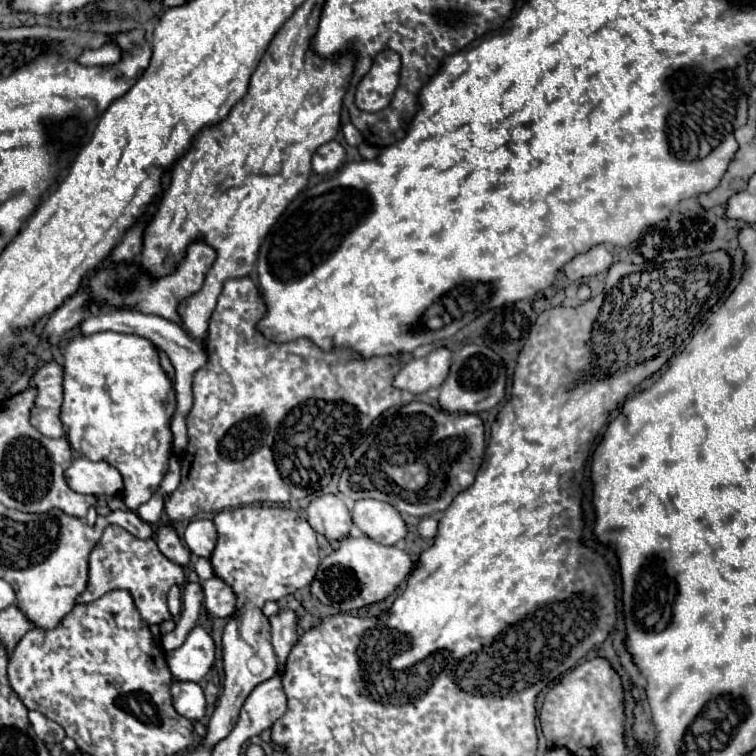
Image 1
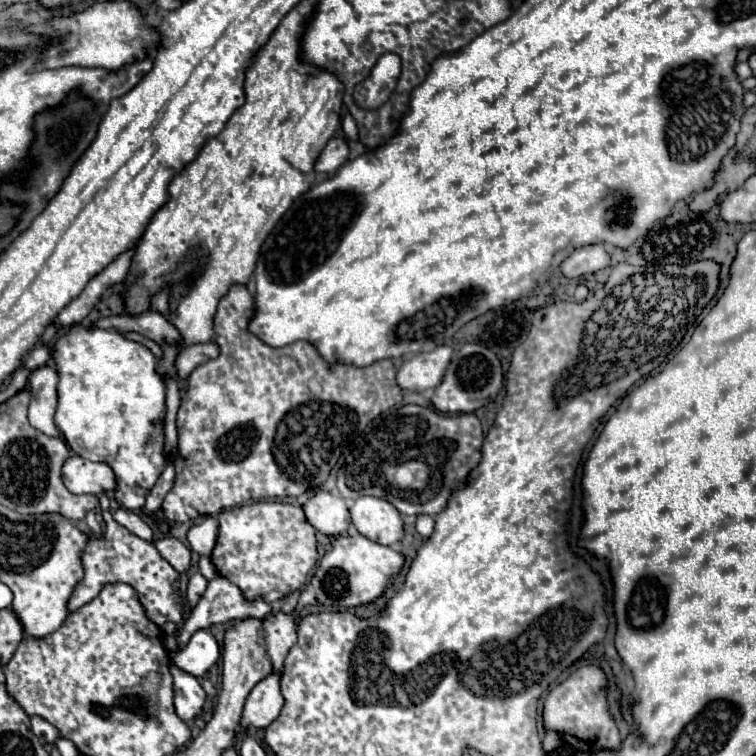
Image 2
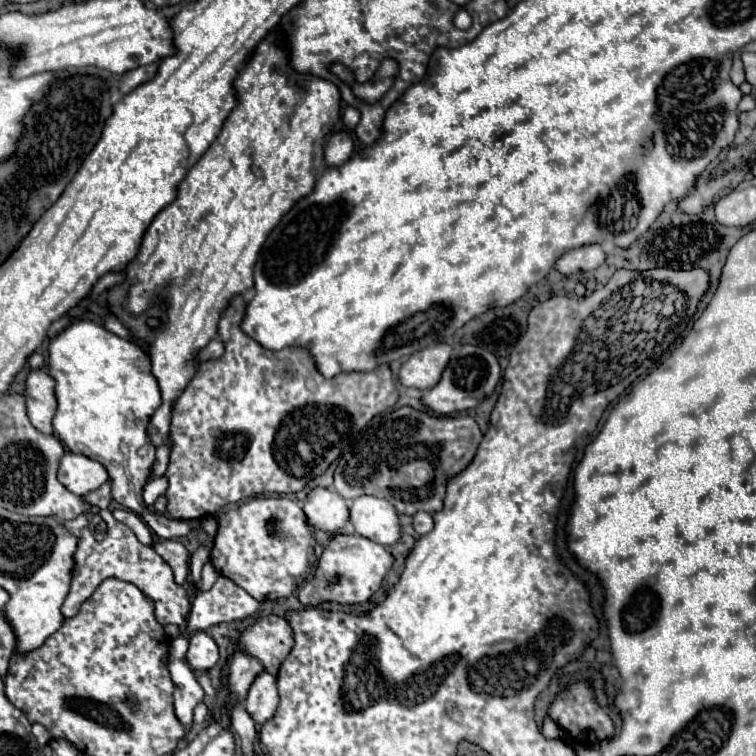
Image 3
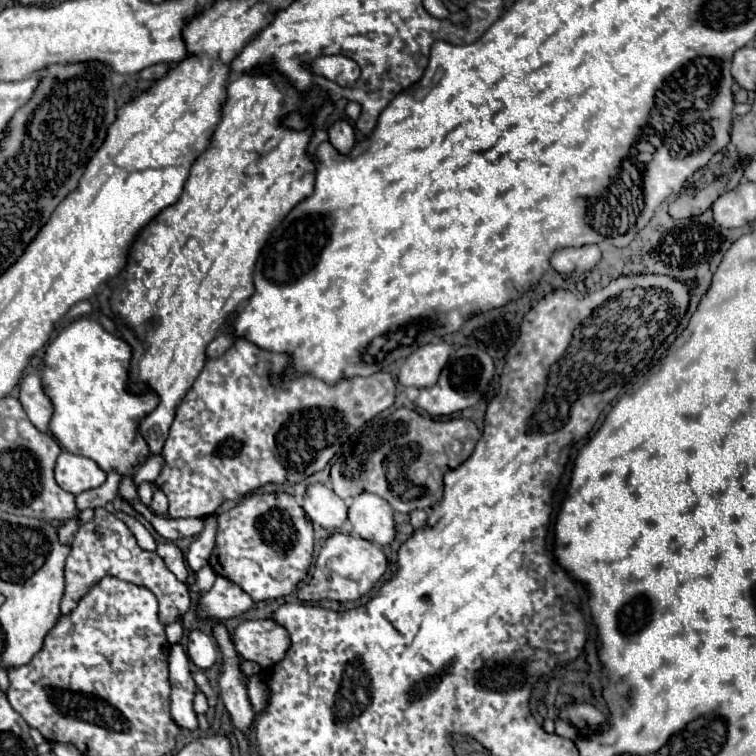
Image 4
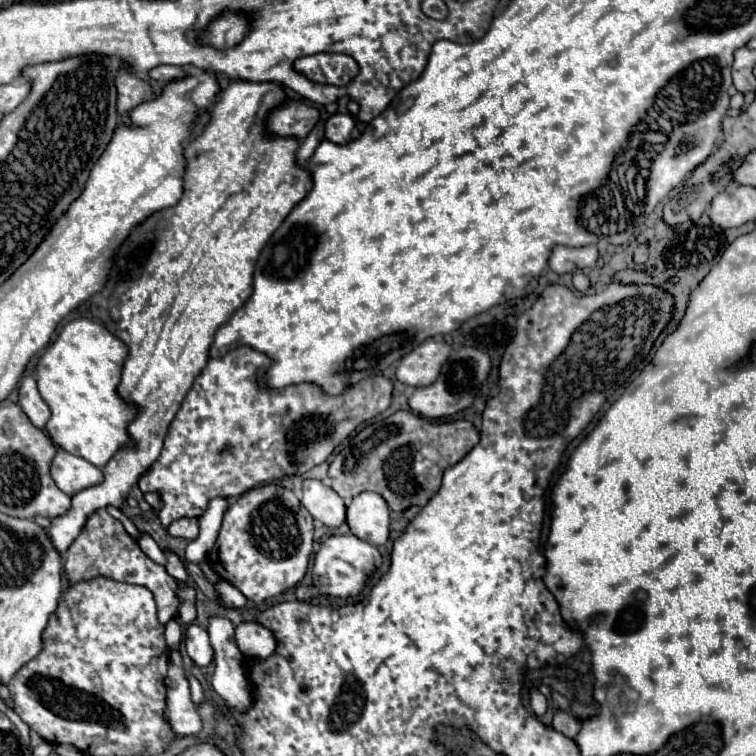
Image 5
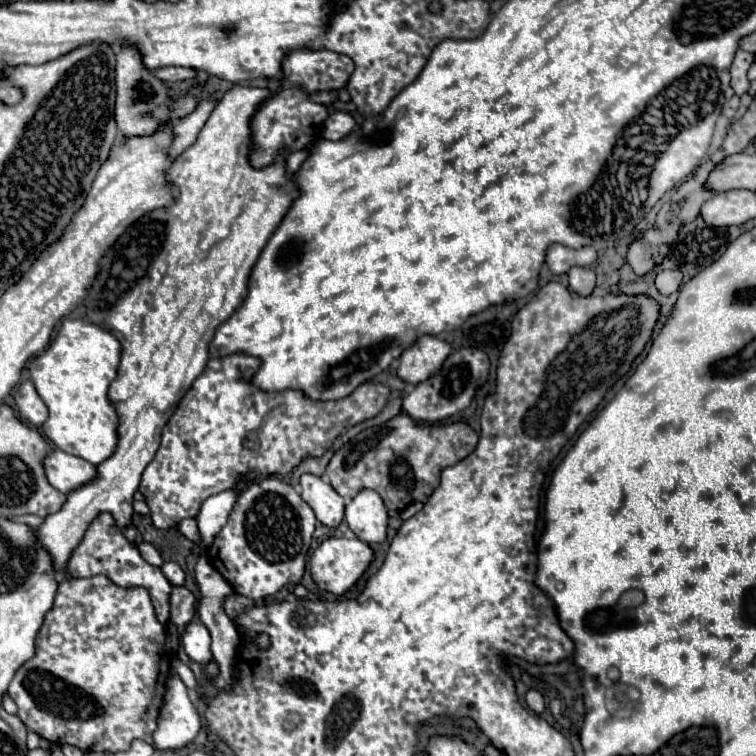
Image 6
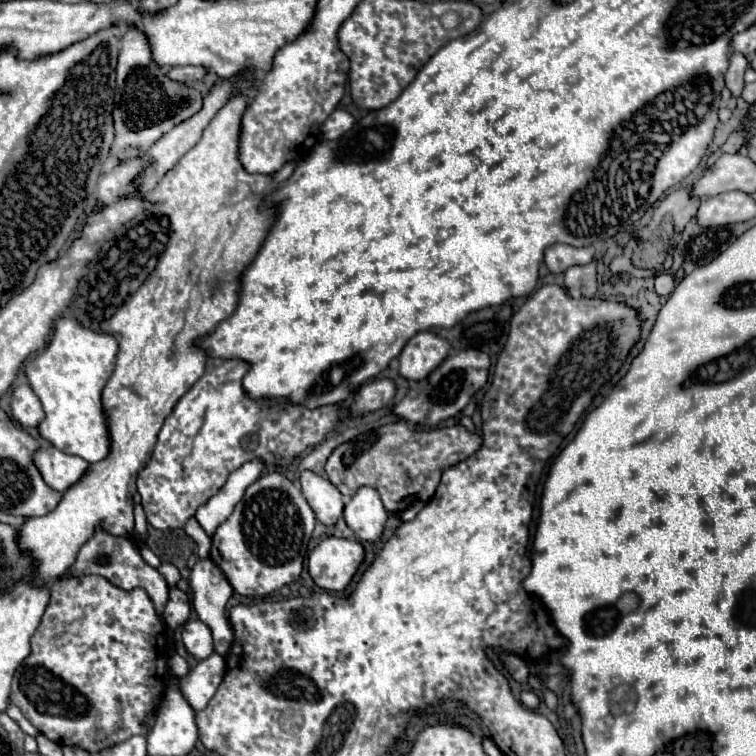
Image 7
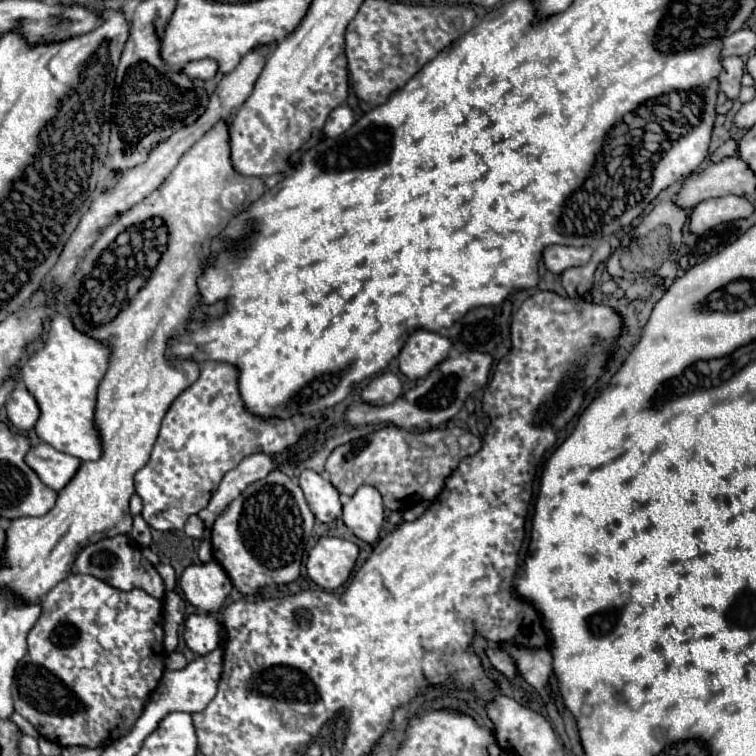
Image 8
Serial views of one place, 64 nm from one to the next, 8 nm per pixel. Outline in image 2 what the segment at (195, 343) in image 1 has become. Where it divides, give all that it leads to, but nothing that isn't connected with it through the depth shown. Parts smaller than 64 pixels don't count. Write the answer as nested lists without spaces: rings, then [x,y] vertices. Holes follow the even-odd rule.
[[[214,342],[194,344],[194,346],[182,348],[182,352],[176,358],[176,368],[178,368],[178,376],[180,376],[180,382],[182,382],[182,388],[186,386],[186,380],[188,380],[190,372],[196,366],[200,366],[200,364],[216,358],[218,354],[220,354],[220,350],[218,350],[218,346]]]

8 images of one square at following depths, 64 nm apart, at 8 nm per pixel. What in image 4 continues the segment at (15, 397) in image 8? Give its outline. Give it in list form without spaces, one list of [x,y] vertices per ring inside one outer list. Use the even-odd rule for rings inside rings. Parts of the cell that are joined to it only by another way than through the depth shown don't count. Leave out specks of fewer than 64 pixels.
[[[28,374],[24,376],[20,384],[20,404],[24,406],[30,422],[40,430],[48,432],[48,422],[52,418],[52,402],[44,394],[42,382],[38,374]]]

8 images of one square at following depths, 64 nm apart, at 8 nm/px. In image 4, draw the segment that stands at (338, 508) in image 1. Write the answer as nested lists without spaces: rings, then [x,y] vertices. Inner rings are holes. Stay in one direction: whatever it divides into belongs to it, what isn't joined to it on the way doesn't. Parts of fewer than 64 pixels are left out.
[[[308,484],[302,502],[304,512],[312,522],[336,530],[346,522],[346,504],[342,498],[336,498],[332,490],[324,484]]]

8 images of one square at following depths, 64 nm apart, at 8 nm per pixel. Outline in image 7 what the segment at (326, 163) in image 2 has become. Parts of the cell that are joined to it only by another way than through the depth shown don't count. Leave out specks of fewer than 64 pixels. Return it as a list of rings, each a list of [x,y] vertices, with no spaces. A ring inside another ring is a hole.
[[[338,108],[338,110],[334,110],[334,112],[330,114],[330,118],[324,122],[322,134],[324,134],[324,138],[328,138],[328,140],[336,140],[336,138],[340,138],[344,132],[348,132],[352,126],[354,126],[352,114],[346,112],[346,110],[342,110],[342,108]]]

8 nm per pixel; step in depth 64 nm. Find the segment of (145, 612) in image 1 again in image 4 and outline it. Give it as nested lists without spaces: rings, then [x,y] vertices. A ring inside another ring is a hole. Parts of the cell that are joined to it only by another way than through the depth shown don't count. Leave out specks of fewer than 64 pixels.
[[[96,508],[94,518],[90,522],[84,522],[72,540],[74,542],[70,542],[70,556],[68,556],[66,568],[64,568],[66,594],[60,604],[62,614],[68,614],[76,606],[80,596],[84,596],[88,592],[88,588],[94,586],[96,582],[100,582],[104,576],[114,576],[114,578],[132,582],[136,586],[148,588],[158,598],[158,606],[160,606],[158,618],[164,624],[180,622],[182,616],[186,614],[186,610],[190,608],[188,586],[184,582],[180,582],[166,568],[164,560],[156,552],[142,550],[136,544],[136,538],[130,532],[130,528],[120,518],[110,514],[108,510]]]

